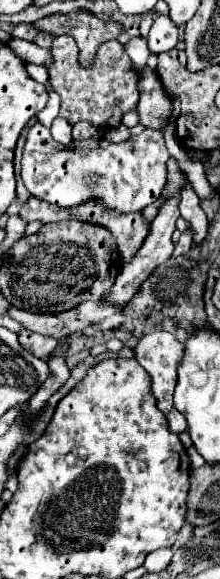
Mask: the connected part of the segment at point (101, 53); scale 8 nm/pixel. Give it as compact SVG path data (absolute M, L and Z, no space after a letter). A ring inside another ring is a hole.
M58 36L52 44L54 62L48 66L52 86L62 98L60 118L66 118L72 126L86 120L96 128L120 126L122 116L136 108L138 90L132 62L118 40L108 40L100 46L92 70L84 70L78 64L78 46L72 36Z

